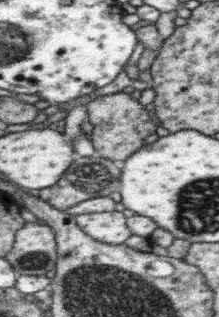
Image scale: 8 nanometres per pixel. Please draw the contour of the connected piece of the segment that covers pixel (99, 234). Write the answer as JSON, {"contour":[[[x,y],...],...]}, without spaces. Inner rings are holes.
{"contour":[[[109,211],[81,214],[74,217],[76,225],[93,240],[105,244],[121,244],[131,236],[121,212]]]}

